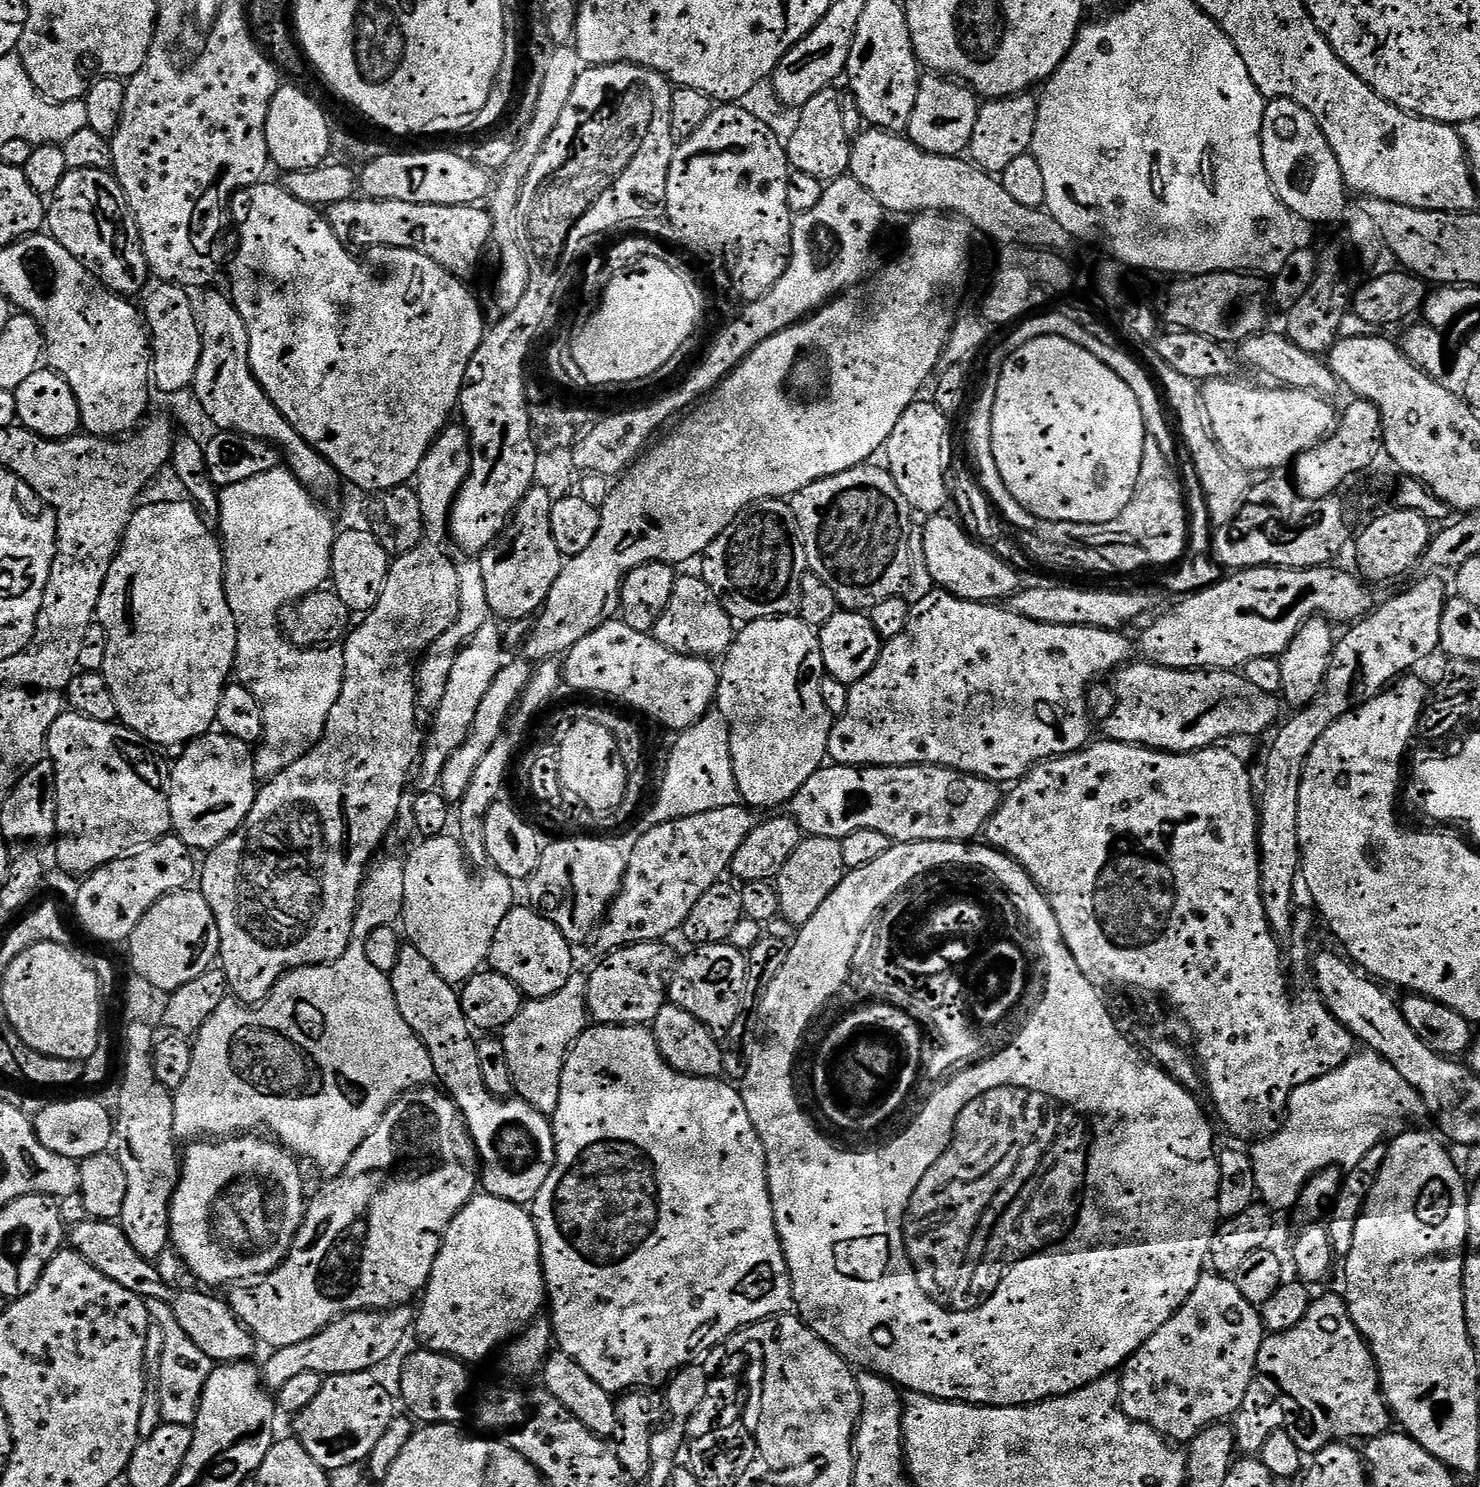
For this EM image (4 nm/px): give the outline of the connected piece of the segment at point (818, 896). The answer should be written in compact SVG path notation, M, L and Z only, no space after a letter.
M809 836L801 839L800 845L790 854L786 866L782 866L774 885L780 899L781 917L789 920L795 926L802 926L807 920L812 920L818 914L818 906L828 900L828 895L835 892L836 887L843 884L846 869L842 862L842 846L839 840Z

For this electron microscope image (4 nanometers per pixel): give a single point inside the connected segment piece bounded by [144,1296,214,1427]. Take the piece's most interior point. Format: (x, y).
(184, 1371)

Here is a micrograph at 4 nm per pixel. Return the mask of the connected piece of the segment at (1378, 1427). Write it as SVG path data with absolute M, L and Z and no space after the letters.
M1317 1295L1310 1310L1306 1310L1306 1318L1302 1318L1302 1322L1294 1326L1294 1330L1265 1335L1258 1350L1256 1366L1259 1375L1274 1378L1274 1382L1282 1386L1289 1401L1295 1407L1297 1404L1313 1424L1312 1432L1295 1433L1296 1444L1301 1453L1315 1454L1333 1442L1355 1441L1355 1436L1382 1436L1393 1427L1394 1417L1388 1411L1388 1401L1384 1399L1384 1393L1380 1390L1380 1372L1376 1368L1376 1359L1372 1357L1372 1350L1358 1326L1354 1326L1348 1313L1348 1301L1343 1295Z

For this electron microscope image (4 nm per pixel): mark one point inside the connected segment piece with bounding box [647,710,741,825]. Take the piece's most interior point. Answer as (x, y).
(700, 776)

